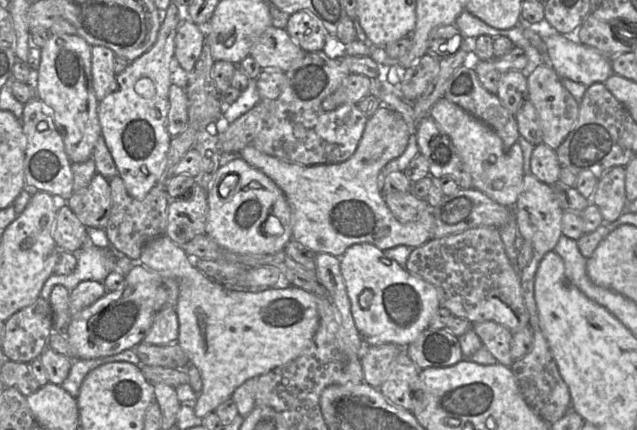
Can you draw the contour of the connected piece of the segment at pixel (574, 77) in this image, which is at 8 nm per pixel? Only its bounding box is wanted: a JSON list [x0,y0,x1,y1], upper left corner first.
[539,24,612,86]

